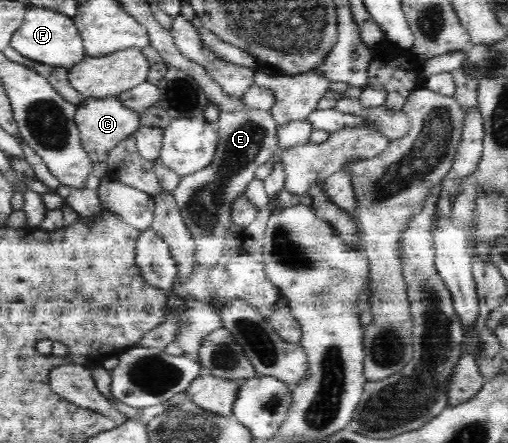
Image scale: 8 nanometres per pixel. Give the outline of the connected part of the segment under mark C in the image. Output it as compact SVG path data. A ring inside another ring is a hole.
M117 97L103 99L87 98L76 106L74 117L76 127L80 131L83 150L88 154L93 163L105 162L115 145L133 136L139 129L139 113L127 109Z

